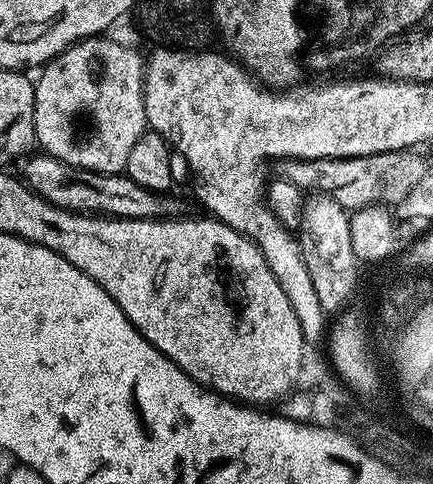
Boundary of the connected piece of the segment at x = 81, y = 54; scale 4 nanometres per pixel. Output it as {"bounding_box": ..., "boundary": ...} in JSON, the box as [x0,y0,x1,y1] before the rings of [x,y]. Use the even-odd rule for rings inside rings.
{"bounding_box":[34,37,150,175],"boundary":[[[93,37],[81,39],[78,43],[73,43],[67,47],[62,54],[54,56],[43,64],[40,76],[35,76],[34,86],[34,121],[36,122],[35,142],[41,143],[43,150],[52,155],[55,159],[61,159],[63,163],[69,163],[71,167],[80,167],[83,171],[97,171],[103,175],[118,175],[127,168],[130,149],[142,136],[146,134],[146,124],[150,119],[150,111],[146,106],[146,59],[140,56],[132,47],[127,47],[124,43],[119,43],[116,39],[104,39],[108,37]]]}

